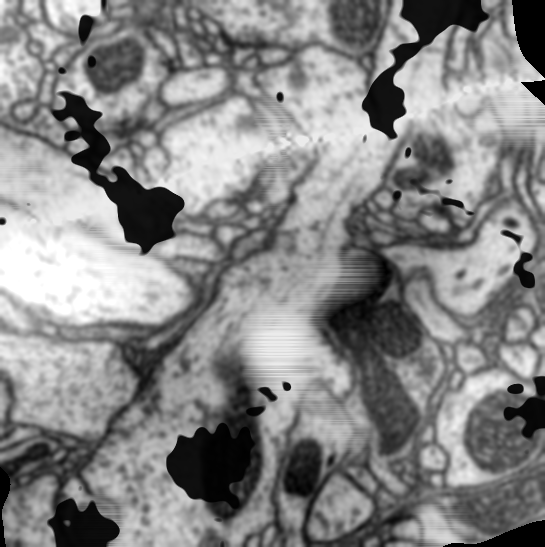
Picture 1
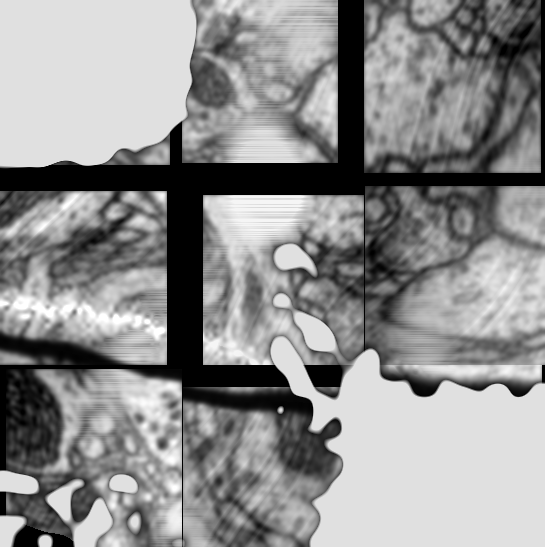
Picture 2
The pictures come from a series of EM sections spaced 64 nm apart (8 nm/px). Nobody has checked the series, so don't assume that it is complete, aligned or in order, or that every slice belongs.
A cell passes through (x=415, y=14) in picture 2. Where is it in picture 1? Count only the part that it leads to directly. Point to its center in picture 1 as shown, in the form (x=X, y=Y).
(x=73, y=2)

